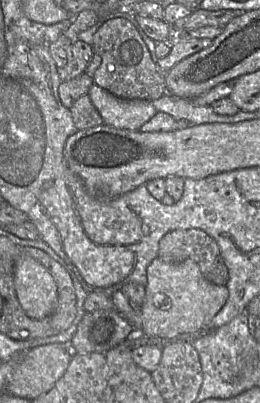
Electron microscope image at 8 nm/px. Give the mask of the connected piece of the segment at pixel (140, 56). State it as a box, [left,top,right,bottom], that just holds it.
[93,17,167,101]

